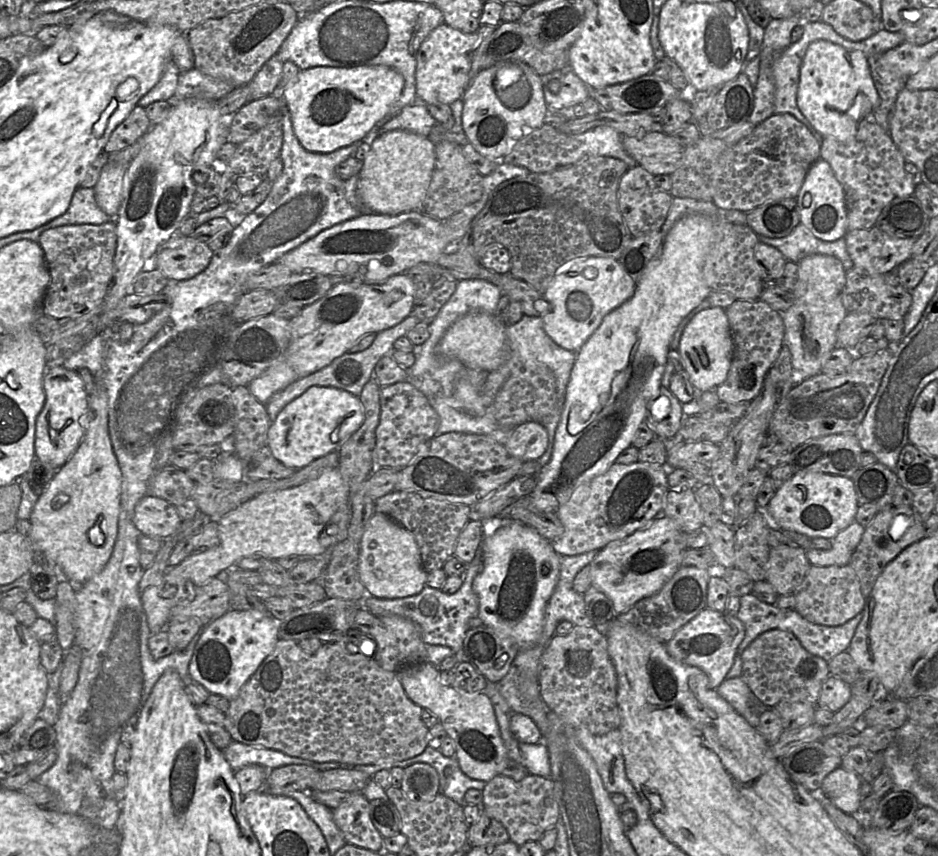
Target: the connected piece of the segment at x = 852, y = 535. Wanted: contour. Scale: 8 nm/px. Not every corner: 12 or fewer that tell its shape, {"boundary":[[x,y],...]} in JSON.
{"boundary":[[854,521],[831,540],[828,550],[808,549],[811,565],[849,564],[865,527]]}

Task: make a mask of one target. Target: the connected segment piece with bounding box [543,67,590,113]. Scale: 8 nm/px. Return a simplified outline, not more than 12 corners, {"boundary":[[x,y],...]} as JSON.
{"boundary":[[569,67],[563,73],[560,91],[543,88],[552,111],[582,104],[590,88]]}

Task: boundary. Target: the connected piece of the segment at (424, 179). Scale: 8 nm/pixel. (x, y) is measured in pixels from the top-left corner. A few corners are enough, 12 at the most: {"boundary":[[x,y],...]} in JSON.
{"boundary":[[379,134],[358,176],[376,214],[420,210],[436,162],[427,136]]}

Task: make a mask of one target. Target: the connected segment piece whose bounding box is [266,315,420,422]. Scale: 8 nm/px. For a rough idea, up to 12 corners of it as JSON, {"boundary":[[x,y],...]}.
{"boundary":[[409,315],[377,333],[358,353],[292,382],[266,403],[273,422],[288,403],[312,386],[359,397],[379,359],[420,321]]}

